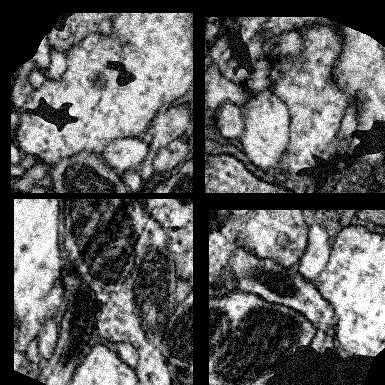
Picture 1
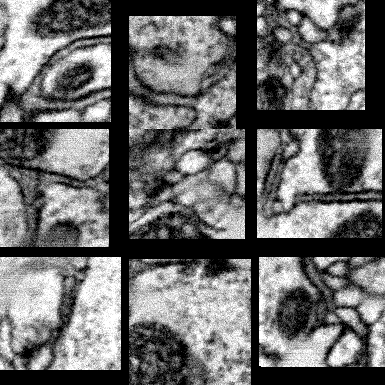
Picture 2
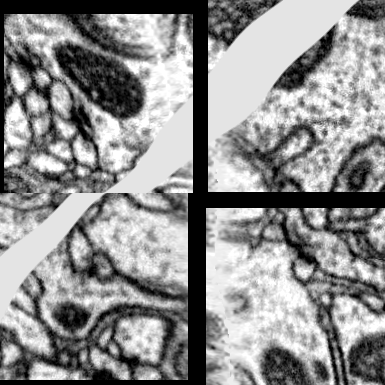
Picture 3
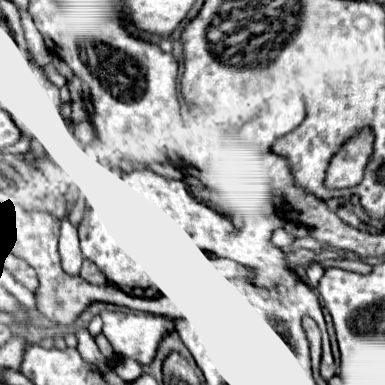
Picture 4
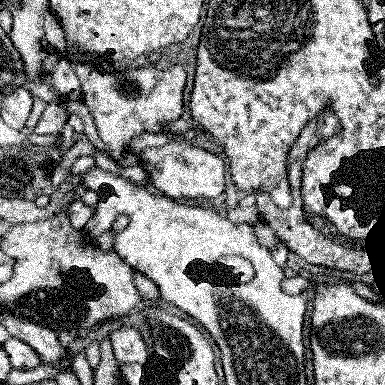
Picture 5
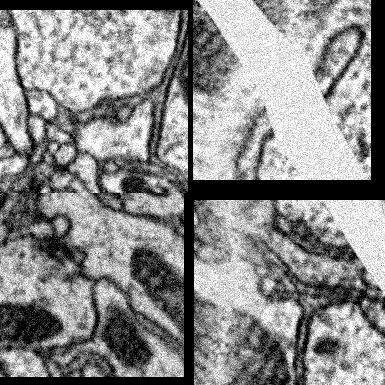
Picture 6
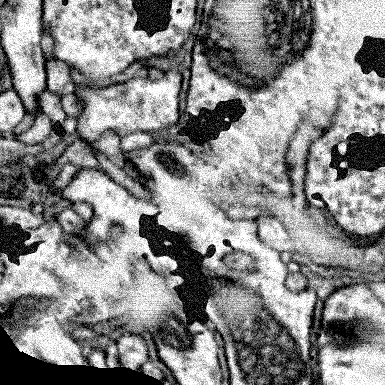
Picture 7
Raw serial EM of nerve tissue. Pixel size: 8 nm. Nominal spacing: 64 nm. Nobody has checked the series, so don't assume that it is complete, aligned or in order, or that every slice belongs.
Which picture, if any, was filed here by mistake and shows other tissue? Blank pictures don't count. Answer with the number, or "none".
1

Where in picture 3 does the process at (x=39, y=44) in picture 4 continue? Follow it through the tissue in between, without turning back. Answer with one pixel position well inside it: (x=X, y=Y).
(x=20, y=79)

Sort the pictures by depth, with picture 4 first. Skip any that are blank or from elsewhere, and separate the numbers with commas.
4, 3, 2, 5, 7, 6

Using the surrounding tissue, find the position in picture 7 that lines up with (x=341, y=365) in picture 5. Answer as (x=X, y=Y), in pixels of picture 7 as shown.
(x=348, y=360)

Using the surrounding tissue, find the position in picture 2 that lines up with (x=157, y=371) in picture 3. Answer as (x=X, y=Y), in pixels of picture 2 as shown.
(x=80, y=109)

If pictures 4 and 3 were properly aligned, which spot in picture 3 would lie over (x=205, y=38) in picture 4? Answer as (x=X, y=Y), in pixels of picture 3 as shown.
(x=188, y=27)

